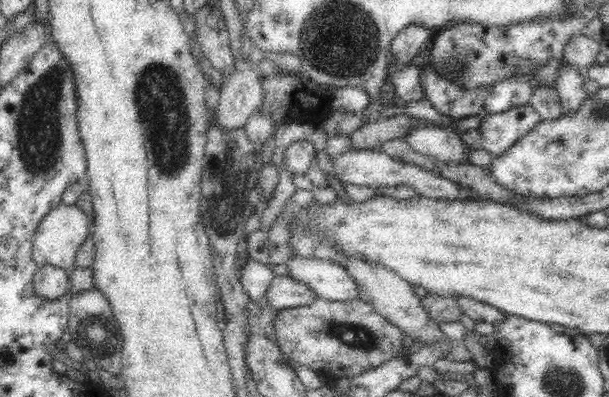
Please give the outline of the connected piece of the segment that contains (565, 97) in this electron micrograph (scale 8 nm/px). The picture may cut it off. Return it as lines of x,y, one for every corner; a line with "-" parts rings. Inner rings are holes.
565,61
554,78
554,88
559,93
561,106
565,114
577,112
578,106
585,100
586,75
575,64

